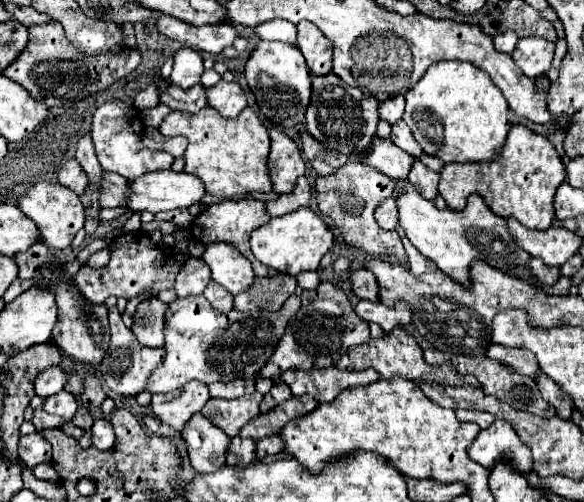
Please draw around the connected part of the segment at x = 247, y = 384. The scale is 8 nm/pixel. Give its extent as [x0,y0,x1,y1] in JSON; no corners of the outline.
[208,377,254,399]

